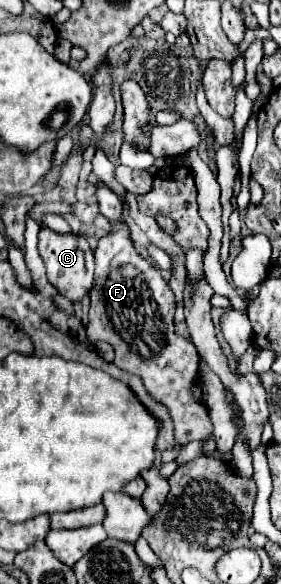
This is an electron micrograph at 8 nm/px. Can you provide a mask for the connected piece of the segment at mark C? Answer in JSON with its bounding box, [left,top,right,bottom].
[39,228,93,302]

